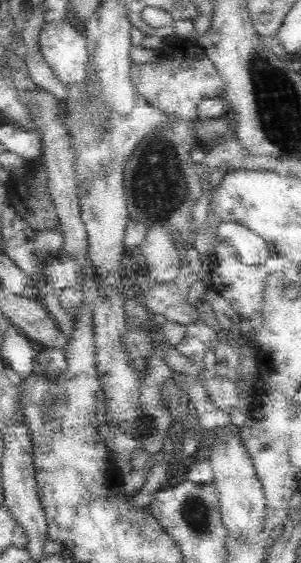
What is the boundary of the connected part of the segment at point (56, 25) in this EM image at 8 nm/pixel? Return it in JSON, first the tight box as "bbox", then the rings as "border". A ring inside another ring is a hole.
{"bbox":[39,18,88,87],"border":[[[67,18],[42,25],[39,48],[59,83],[83,87],[88,76],[87,39]]]}

